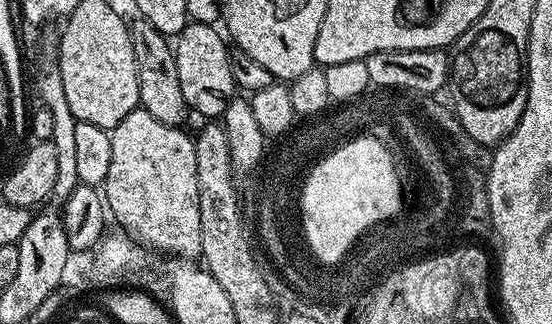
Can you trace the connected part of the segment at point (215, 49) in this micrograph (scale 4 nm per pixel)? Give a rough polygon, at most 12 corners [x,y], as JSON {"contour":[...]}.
{"contour":[[188,22],[173,46],[188,111],[222,119],[237,94],[229,46]]}

